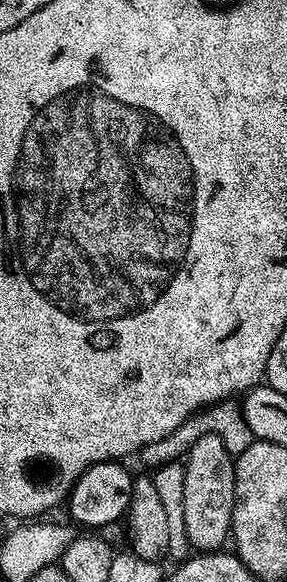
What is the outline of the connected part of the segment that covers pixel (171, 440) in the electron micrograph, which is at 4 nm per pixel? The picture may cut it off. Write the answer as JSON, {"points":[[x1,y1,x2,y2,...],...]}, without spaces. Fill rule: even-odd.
{"points":[[234,400,217,402,214,405,206,406,203,410,198,410,189,416,175,429,167,439,159,439,159,443,151,443,146,449,141,450,139,457,149,465,164,465,152,474,152,479,157,492,161,498,163,508,168,520,169,543,166,556,173,560,173,563,180,563,188,560,191,553,191,546,187,539,187,529,184,522,183,512,183,491,186,487,185,468,178,462,168,463,176,457,184,458,188,454,191,446,207,434,219,435,223,439,224,446,234,457,241,454,255,440,253,432,247,427,246,420,243,419,240,404]]}

